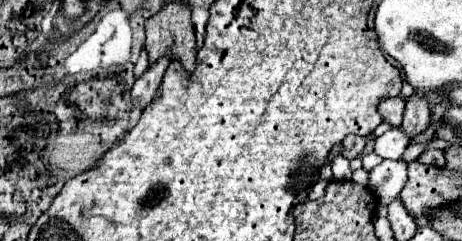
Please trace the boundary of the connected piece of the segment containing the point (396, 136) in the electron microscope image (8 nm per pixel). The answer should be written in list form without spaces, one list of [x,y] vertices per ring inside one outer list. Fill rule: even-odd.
[[[392,128],[376,138],[374,152],[384,160],[398,160],[408,146],[408,136],[400,128]]]

